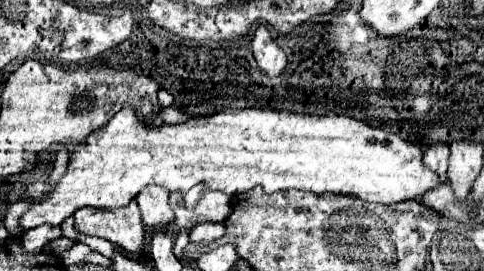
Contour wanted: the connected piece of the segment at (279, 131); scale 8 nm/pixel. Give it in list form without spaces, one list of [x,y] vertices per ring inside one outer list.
[[[124,107],[120,109],[112,121],[106,127],[100,127],[100,131],[94,131],[84,145],[78,145],[74,149],[74,153],[70,155],[70,167],[66,171],[66,175],[62,177],[62,181],[56,187],[50,187],[48,183],[36,183],[30,185],[24,191],[24,197],[32,201],[30,209],[22,215],[20,225],[24,231],[38,227],[38,225],[60,225],[66,217],[70,217],[76,209],[80,207],[126,207],[132,199],[138,197],[138,193],[148,187],[148,185],[160,185],[164,189],[168,189],[170,193],[180,193],[180,197],[184,199],[184,195],[198,183],[206,185],[206,191],[222,191],[226,195],[238,195],[244,191],[250,191],[252,187],[260,185],[264,187],[266,193],[274,193],[274,191],[286,191],[286,189],[300,189],[300,191],[310,191],[314,195],[324,195],[324,193],[336,193],[336,195],[350,195],[350,197],[360,197],[362,201],[370,201],[370,203],[382,203],[382,205],[390,205],[390,203],[398,203],[404,199],[420,199],[428,189],[434,189],[440,185],[438,175],[432,173],[430,169],[424,167],[422,163],[422,149],[416,143],[408,143],[404,139],[400,139],[394,133],[388,133],[384,127],[378,125],[370,125],[364,121],[356,121],[352,117],[338,117],[338,115],[322,115],[322,117],[312,117],[312,115],[302,115],[302,113],[290,113],[290,111],[272,111],[272,109],[258,109],[258,107],[246,107],[246,109],[222,109],[216,115],[206,115],[206,117],[192,117],[180,125],[164,125],[164,127],[144,127],[136,115],[134,109]]]

